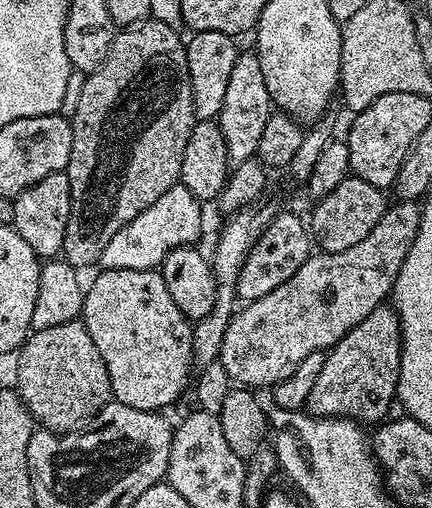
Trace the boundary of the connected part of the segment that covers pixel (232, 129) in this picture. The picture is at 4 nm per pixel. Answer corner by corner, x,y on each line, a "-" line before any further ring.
255,53
237,54
234,69
230,72
230,82
226,84
226,97
222,100
222,109
218,116
229,164
235,165
255,156
258,140
262,138
266,121
273,113
274,104
266,89
266,77
262,77
262,65
258,57

